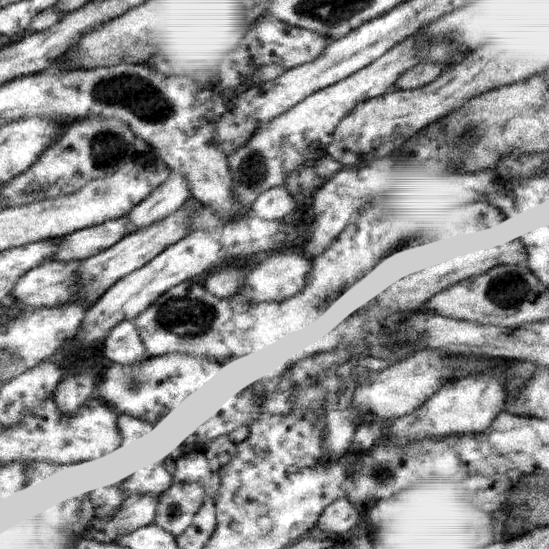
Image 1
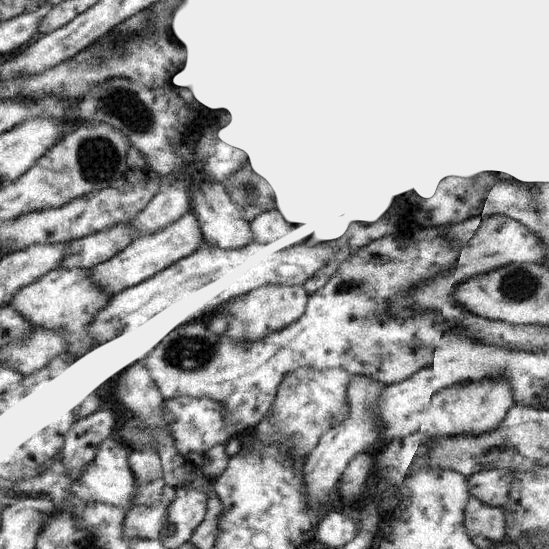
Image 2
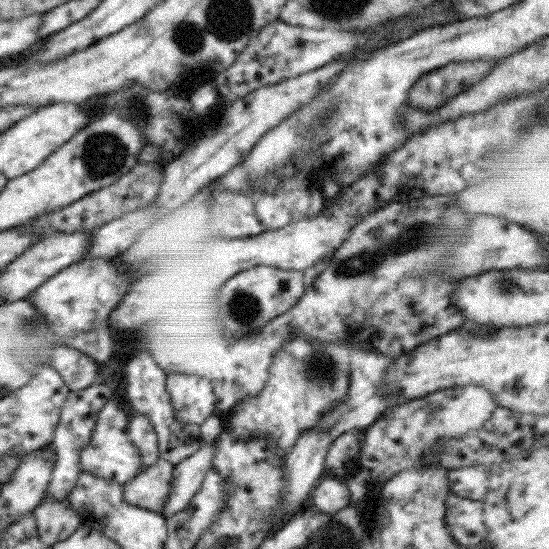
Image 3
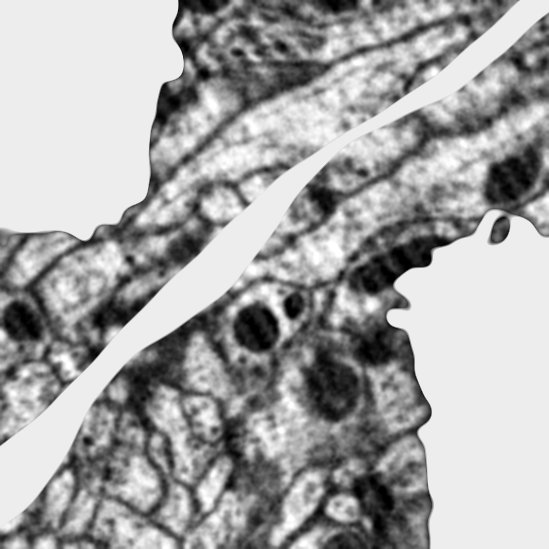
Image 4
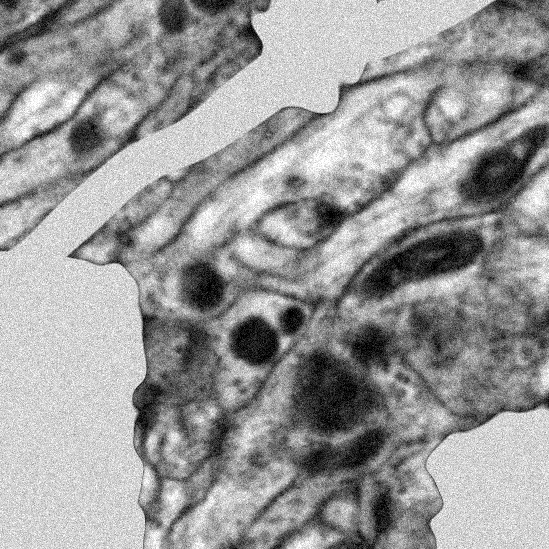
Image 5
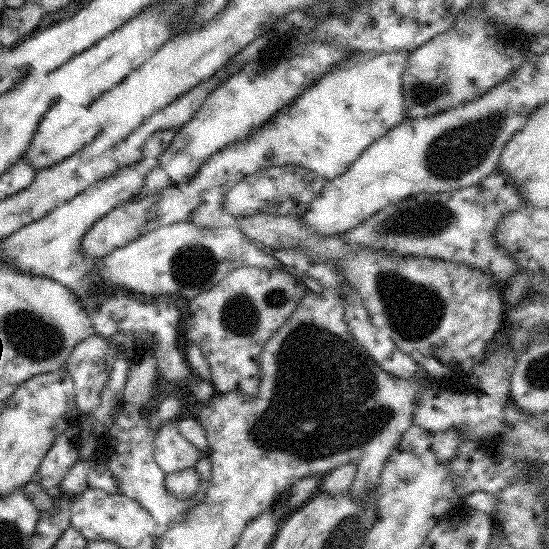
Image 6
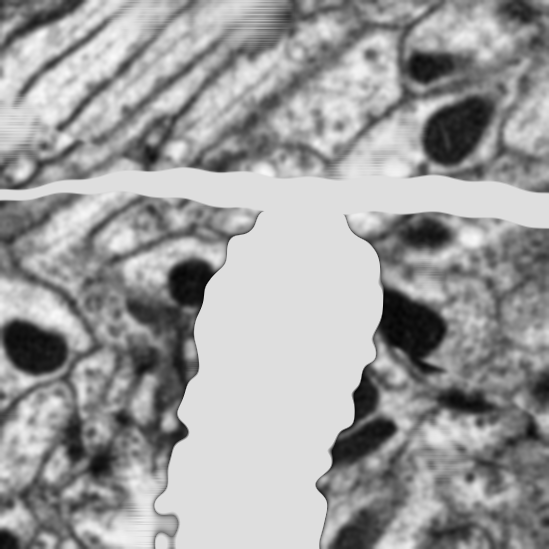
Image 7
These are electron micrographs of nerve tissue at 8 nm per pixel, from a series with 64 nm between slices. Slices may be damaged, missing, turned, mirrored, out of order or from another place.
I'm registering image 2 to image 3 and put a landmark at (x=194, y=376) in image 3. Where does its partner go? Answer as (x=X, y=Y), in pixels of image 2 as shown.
(x=195, y=400)

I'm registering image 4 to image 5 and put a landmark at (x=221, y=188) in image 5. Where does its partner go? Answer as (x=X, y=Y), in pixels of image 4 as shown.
(x=193, y=150)

